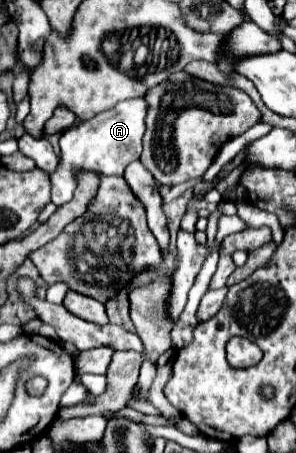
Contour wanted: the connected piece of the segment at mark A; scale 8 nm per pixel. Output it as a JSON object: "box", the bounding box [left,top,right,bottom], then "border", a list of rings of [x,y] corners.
{"box":[50,99,146,205],"border":[[[128,99],[120,101],[112,111],[104,111],[90,121],[80,123],[78,127],[70,127],[60,137],[60,161],[56,171],[50,175],[52,181],[52,203],[64,205],[72,199],[78,187],[80,171],[94,171],[104,175],[122,175],[124,167],[136,161],[142,153],[142,135],[144,135],[144,117],[146,117],[146,101]]]}

